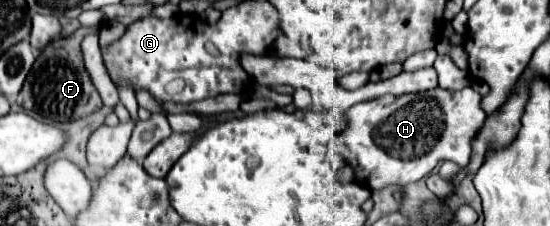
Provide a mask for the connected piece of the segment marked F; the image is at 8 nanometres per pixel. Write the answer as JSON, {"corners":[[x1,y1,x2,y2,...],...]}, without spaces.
{"corners":[[99,26,79,28,69,36,61,36,61,38,55,38,53,42,49,42,39,52,21,92,17,96,17,104,31,116,49,118,49,120,57,120,57,122,77,120,77,118,83,118,83,116,99,110,103,104,101,104,99,92,97,92,87,68,85,68,83,54,81,54,81,42,83,42,85,34,99,34,99,32,101,32]]}

